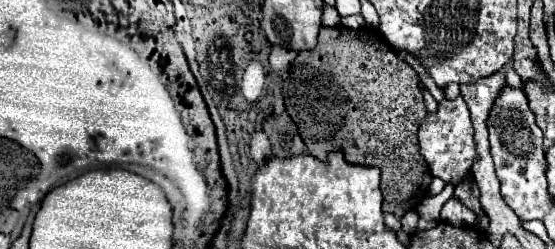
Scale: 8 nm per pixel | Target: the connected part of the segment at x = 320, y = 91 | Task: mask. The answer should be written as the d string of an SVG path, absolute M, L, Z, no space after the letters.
M322 26L316 48L298 52L292 62L288 86L290 92L286 92L286 110L296 122L306 150L312 156L326 160L332 150L340 148L350 164L380 168L384 194L382 210L392 212L398 218L426 198L432 174L428 172L428 164L418 146L418 128L428 114L422 100L422 82L416 70L404 62L386 40L370 40L370 26L358 30Z

